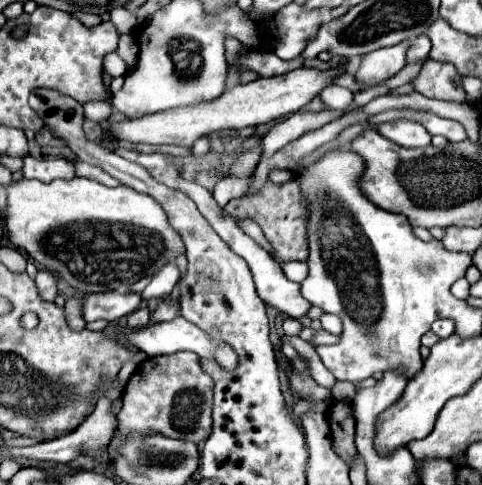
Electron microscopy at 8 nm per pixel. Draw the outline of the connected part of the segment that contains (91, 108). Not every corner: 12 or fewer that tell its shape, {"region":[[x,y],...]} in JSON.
{"region":[[86,102],[86,118],[100,122],[110,116],[106,102]]}

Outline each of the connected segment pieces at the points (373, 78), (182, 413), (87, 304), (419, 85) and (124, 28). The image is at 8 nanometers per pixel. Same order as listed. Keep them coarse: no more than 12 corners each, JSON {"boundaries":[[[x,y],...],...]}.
{"boundaries":[[[408,42],[362,56],[360,84],[374,86],[406,64]],[[194,352],[128,380],[108,458],[136,432],[204,440],[212,378]],[[136,292],[90,294],[84,320],[120,320],[142,304]],[[426,60],[414,88],[466,104],[462,76],[452,64]],[[112,8],[110,20],[120,34],[130,34],[136,16],[124,8]]]}

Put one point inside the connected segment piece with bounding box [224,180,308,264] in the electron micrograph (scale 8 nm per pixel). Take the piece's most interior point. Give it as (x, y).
(279, 210)

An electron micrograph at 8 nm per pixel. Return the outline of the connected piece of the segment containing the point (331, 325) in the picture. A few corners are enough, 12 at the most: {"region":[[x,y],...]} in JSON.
{"region":[[334,314],[320,318],[322,328],[330,334],[342,334],[340,318]]}

